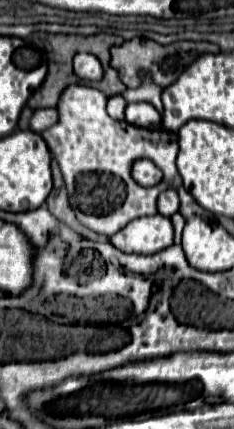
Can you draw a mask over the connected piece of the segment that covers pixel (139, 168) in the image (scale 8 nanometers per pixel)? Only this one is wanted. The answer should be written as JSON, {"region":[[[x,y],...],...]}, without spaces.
{"region":[[[139,160],[135,162],[133,166],[133,178],[141,184],[141,186],[155,186],[163,180],[163,172],[153,164],[153,162],[147,162],[147,160]]]}

